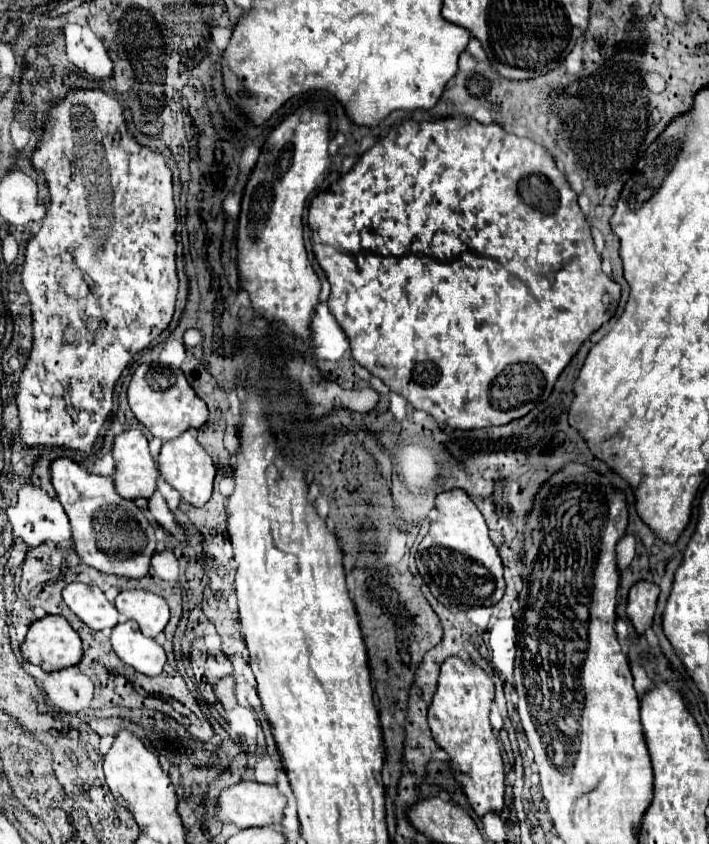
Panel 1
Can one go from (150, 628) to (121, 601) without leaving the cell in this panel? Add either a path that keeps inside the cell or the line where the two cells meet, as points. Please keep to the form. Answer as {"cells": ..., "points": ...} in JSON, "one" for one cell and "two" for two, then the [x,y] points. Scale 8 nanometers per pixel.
{"cells":"one","points":[[127,608]]}

